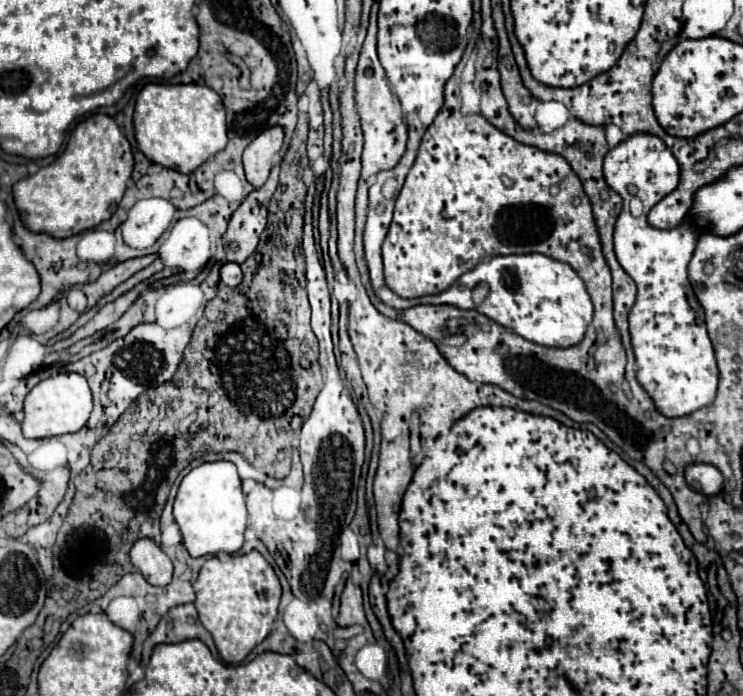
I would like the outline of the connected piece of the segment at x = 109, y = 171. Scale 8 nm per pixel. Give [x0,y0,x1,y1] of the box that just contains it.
[13,114,133,240]

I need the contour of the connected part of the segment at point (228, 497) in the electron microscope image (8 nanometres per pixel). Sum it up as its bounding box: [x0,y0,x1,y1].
[173,460,247,558]

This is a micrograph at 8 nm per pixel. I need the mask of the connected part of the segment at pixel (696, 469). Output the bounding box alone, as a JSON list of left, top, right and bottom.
[685,462,721,496]

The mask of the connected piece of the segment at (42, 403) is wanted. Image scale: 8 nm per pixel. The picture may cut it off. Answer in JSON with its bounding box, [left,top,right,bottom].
[23,372,93,438]

